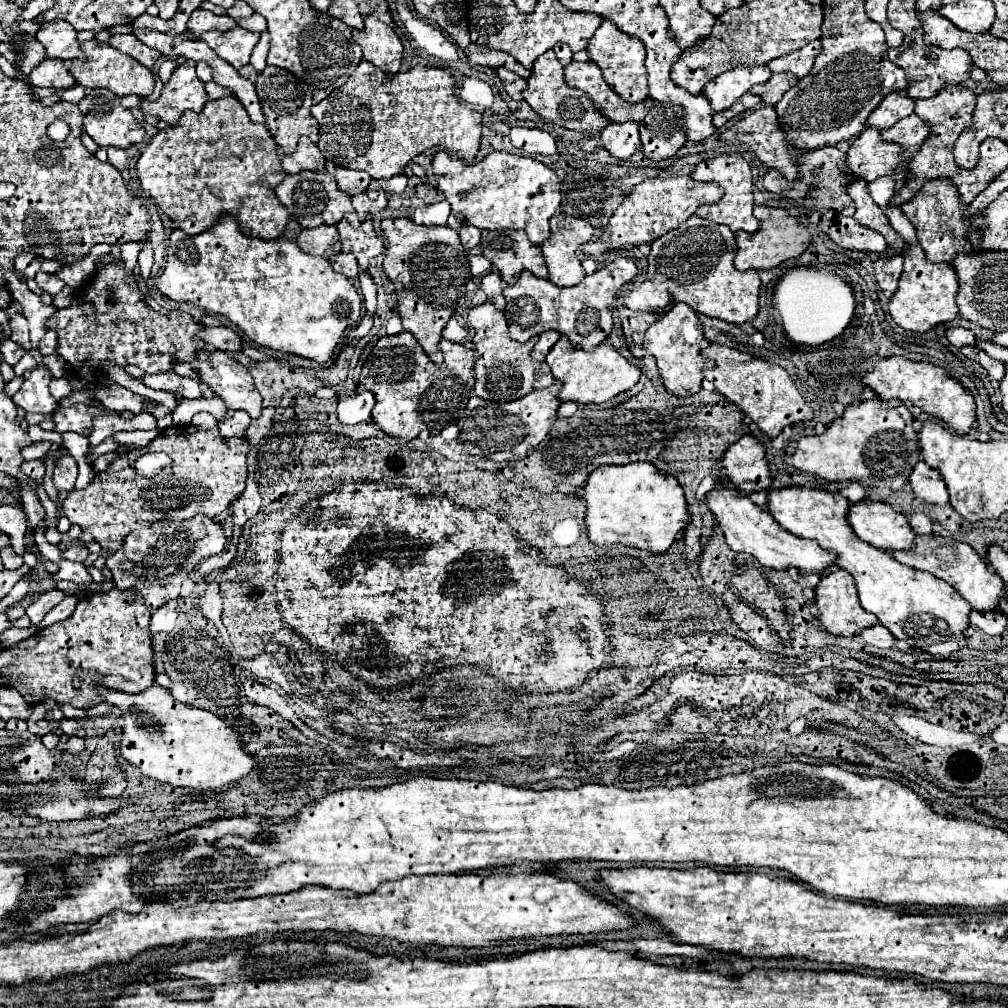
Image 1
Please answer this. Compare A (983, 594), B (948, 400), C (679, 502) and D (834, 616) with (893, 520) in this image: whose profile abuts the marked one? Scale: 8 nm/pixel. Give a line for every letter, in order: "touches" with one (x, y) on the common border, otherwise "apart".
A: touches (904, 549)
B: apart
C: apart
D: apart

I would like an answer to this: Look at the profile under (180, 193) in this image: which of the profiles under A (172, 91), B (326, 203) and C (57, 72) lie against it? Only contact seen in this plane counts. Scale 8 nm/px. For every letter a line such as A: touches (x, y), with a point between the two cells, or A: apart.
A: touches (191, 110)
B: touches (278, 198)
C: apart

